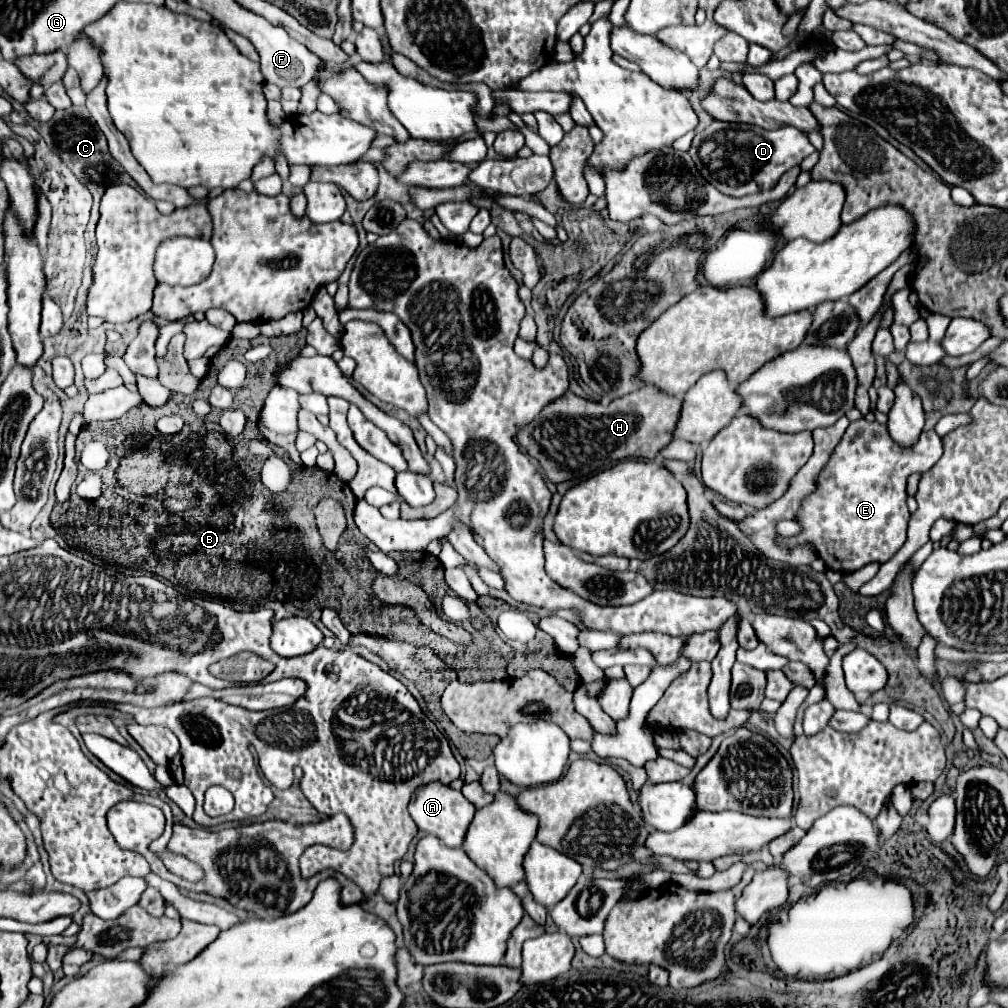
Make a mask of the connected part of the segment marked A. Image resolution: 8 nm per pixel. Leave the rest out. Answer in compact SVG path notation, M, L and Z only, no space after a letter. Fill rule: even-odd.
M428 783L418 787L410 799L408 809L420 831L436 835L448 847L462 847L466 829L472 823L474 811L476 811L476 807L462 795L462 791L454 791L442 783Z

